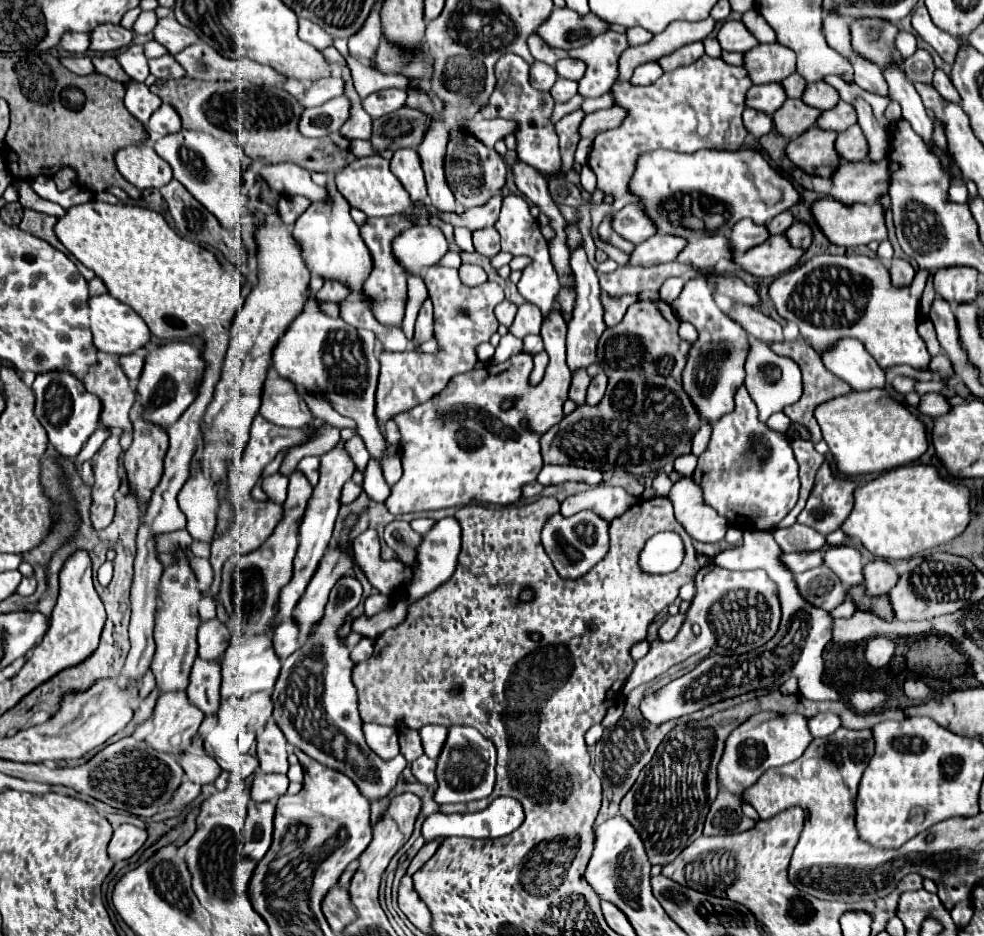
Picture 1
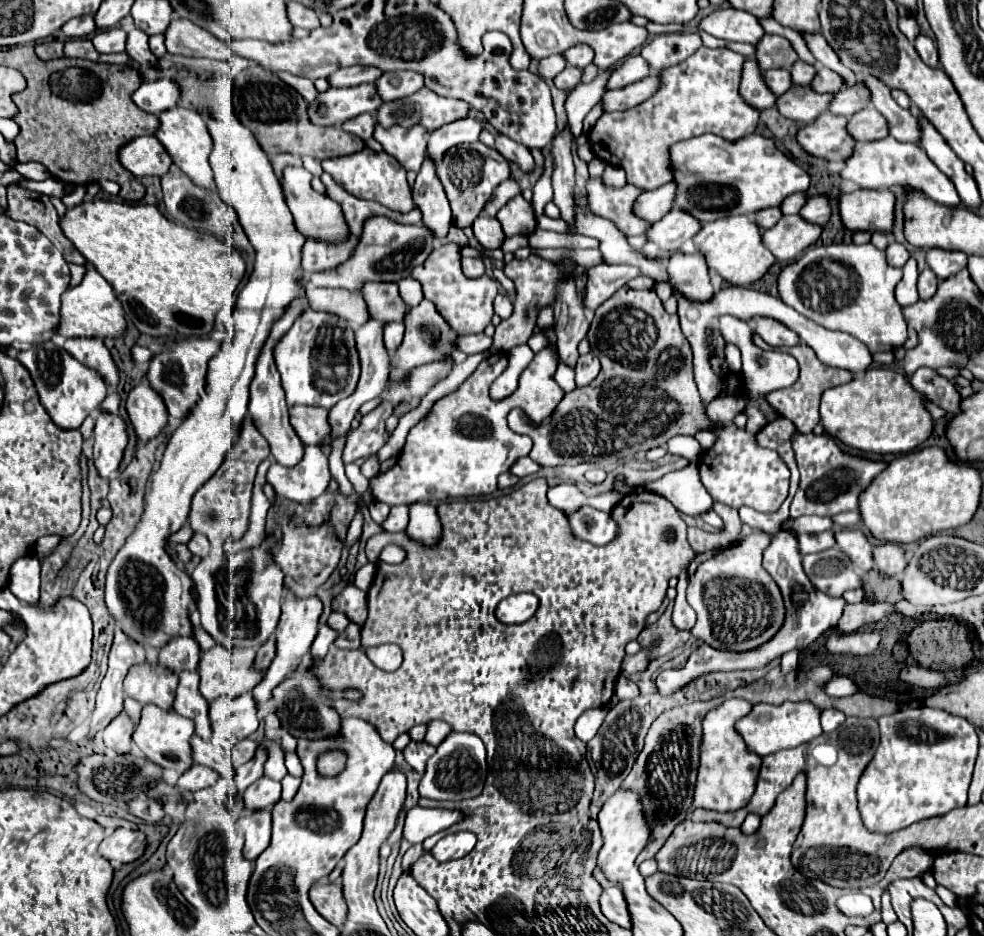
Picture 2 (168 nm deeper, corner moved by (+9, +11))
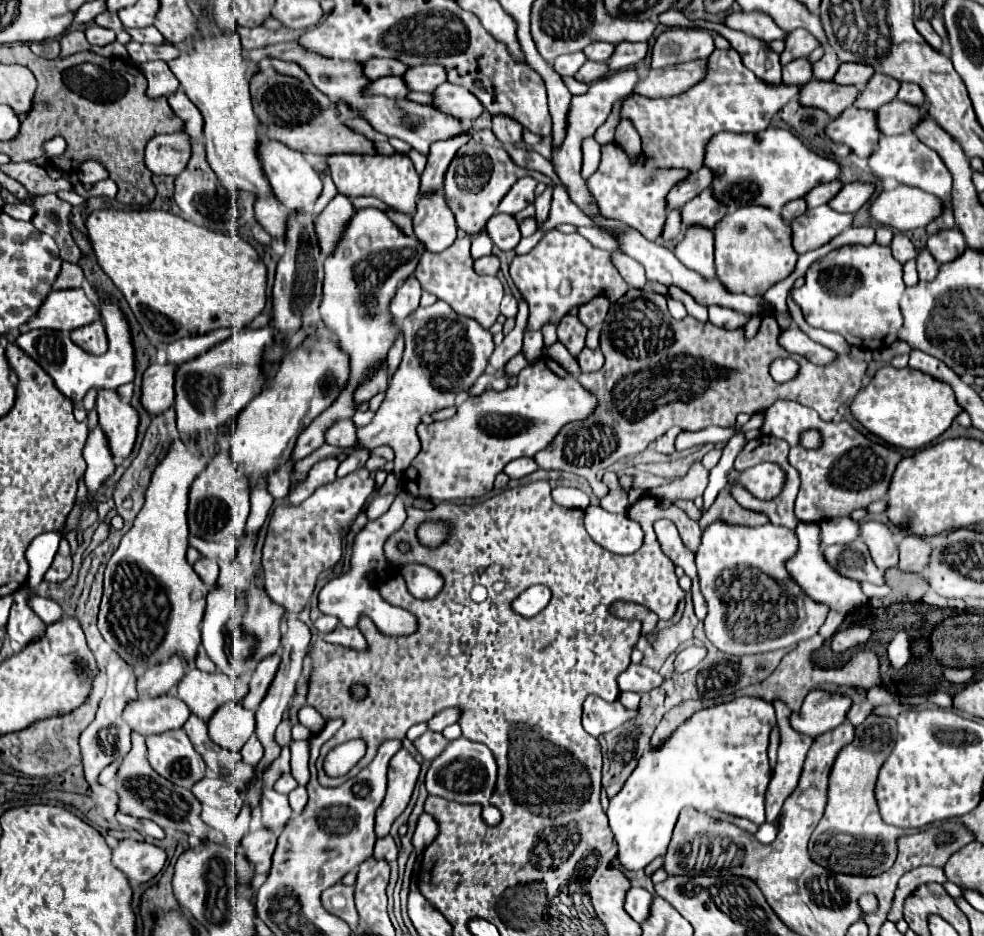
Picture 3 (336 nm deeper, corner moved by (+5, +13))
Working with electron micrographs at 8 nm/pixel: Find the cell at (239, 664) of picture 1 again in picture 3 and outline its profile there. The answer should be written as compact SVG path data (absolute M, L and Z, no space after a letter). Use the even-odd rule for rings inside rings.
M190 666L176 686L176 696L190 708L190 712L204 722L212 718L212 714L226 702L232 702L246 696L248 686L240 680L232 680L226 674L206 674L198 668Z

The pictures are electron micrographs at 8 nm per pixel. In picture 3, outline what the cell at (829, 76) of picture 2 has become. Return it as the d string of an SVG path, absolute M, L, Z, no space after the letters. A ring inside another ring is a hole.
M844 62L844 64L840 64L840 70L834 76L834 82L838 82L838 84L854 84L858 88L864 88L872 74L874 74L874 68L870 68L866 64Z

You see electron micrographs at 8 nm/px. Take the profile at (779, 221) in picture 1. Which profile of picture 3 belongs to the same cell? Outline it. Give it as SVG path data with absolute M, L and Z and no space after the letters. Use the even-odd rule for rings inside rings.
M834 180L834 182L826 182L822 186L816 186L814 190L810 190L810 194L806 194L806 202L808 202L808 208L816 208L816 206L822 206L822 204L828 204L830 198L834 198L834 194L838 194L838 190L842 188L842 182Z

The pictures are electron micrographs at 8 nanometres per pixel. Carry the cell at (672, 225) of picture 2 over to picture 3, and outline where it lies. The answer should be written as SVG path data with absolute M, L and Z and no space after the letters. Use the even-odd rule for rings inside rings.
M706 188L702 194L692 198L682 206L682 222L684 224L702 224L706 228L714 228L718 220L722 220L726 214L726 206L710 194L710 188Z

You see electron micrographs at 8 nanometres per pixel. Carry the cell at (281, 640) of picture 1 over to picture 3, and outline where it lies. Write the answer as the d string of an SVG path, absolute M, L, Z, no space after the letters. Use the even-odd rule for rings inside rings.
M272 654L272 656L264 658L258 664L258 668L254 670L254 674L250 678L250 692L242 700L242 706L246 706L246 710L256 712L258 704L266 696L266 690L270 688L270 682L274 680L274 676L278 672L278 664L280 664L280 656L278 654Z

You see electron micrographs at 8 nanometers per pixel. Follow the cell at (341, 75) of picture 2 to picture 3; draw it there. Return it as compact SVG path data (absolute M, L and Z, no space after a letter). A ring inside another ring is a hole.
M370 58L368 62L364 62L364 74L370 80L378 80L388 74L404 74L406 70L408 66L394 58Z

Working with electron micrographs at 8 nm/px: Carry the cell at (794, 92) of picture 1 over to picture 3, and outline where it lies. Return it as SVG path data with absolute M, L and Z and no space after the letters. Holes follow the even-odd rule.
M828 50L828 52L814 64L814 78L818 78L818 80L832 80L834 74L838 72L838 66L840 66L838 56L836 56L832 50Z

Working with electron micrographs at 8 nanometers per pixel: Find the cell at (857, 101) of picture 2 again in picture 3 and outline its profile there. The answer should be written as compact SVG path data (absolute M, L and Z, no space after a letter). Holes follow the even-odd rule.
M874 74L866 88L860 92L858 100L854 102L856 108L866 108L866 110L878 110L878 106L888 104L896 98L900 90L900 82L894 78L886 78L886 74Z

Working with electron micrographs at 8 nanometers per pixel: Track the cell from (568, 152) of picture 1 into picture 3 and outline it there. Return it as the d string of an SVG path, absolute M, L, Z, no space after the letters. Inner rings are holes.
M564 316L558 324L558 340L568 348L572 356L578 356L580 350L584 348L584 338L586 338L586 326L576 316Z

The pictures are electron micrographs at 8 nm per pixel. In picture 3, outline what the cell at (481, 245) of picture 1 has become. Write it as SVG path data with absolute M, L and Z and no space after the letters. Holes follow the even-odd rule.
M494 214L494 218L488 220L486 230L492 238L492 242L500 248L500 250L512 250L516 248L516 244L520 242L520 228L514 216L510 214Z

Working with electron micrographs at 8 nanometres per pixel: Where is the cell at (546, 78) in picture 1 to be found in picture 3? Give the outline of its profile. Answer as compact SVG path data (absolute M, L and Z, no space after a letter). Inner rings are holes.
M574 52L574 54L558 56L552 66L554 66L554 70L556 70L560 76L574 76L586 60L588 60L588 58L586 58L584 52Z

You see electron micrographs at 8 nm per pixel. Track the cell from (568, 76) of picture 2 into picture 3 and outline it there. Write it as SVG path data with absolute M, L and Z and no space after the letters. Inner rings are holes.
M588 60L588 62L578 70L576 78L578 78L580 82L592 84L592 82L600 80L600 78L606 76L606 74L608 74L608 64L600 64L600 62L590 62L590 60Z

